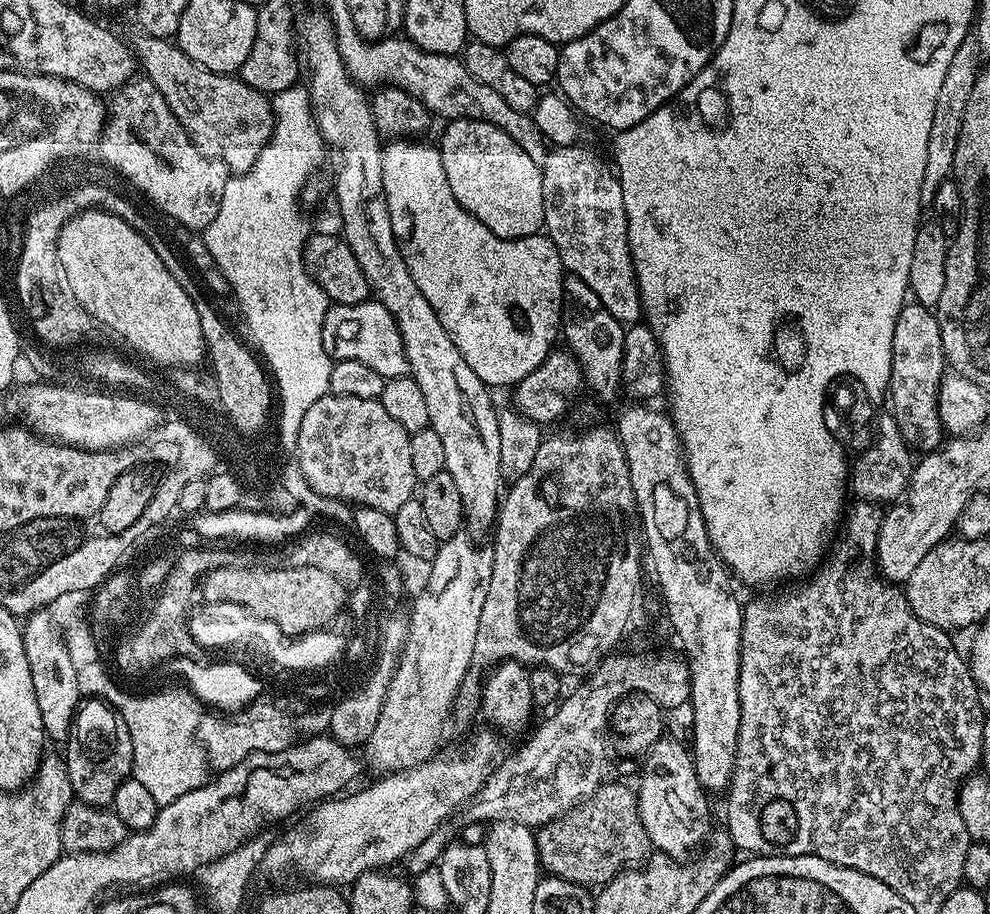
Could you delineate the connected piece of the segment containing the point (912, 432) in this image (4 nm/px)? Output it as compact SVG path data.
M921 307L920 317L911 324L908 318L894 322L894 342L892 343L892 361L890 362L890 382L886 393L892 417L898 422L898 430L908 443L909 449L920 454L936 451L946 440L946 431L939 416L940 382L946 375L946 361L942 346L942 332L938 326L938 318L931 307Z

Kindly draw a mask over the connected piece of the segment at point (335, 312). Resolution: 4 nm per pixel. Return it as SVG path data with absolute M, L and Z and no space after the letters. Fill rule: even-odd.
M375 298L357 304L332 304L322 326L322 342L326 346L326 354L333 361L363 362L370 366L370 370L382 374L385 381L409 375L406 346L402 346L398 322L394 322L390 310Z

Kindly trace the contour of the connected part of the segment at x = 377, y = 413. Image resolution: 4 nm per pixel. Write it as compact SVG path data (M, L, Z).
M331 394L318 398L318 402L306 410L306 418L302 418L294 451L294 463L302 470L306 482L310 482L313 490L326 498L343 500L349 506L394 514L406 506L408 500L413 499L418 488L410 455L410 433L390 415L379 399L346 398Z

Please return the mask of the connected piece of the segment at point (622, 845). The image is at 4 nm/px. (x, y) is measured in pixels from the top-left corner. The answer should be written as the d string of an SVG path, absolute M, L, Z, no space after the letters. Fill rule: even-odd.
M602 782L592 797L576 805L562 816L537 829L536 849L541 869L549 875L583 886L602 886L623 869L639 865L650 854L652 845L639 816L635 789L620 782Z

